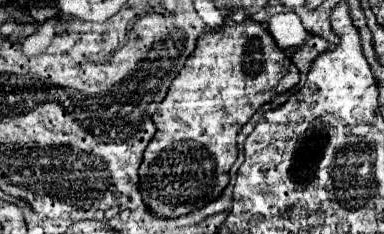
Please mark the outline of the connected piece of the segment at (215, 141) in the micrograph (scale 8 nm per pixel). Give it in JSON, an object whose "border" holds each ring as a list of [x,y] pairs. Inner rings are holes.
{"border":[[[225,16],[225,26],[215,32],[205,32],[195,44],[195,52],[187,58],[181,72],[171,82],[165,100],[153,114],[157,132],[145,150],[143,164],[139,168],[139,190],[145,204],[159,216],[177,218],[193,212],[215,200],[229,182],[229,168],[237,160],[237,132],[251,118],[251,114],[269,102],[275,94],[291,90],[299,82],[297,66],[277,48],[267,28],[251,18],[233,22]]]}

